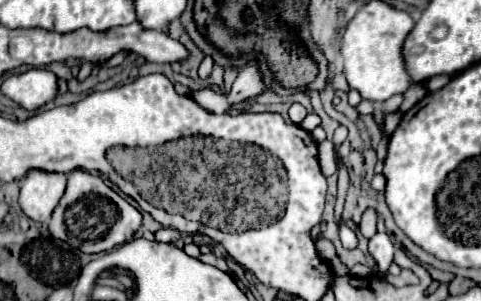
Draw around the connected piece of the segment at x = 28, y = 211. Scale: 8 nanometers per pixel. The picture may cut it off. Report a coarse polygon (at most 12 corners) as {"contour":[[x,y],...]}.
{"contour":[[29,169],[19,205],[33,221],[49,219],[67,177]]}

